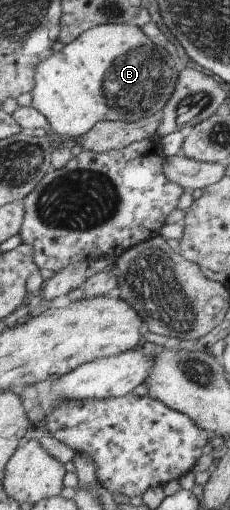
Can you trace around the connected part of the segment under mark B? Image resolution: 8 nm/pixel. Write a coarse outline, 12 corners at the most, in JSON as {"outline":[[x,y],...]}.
{"outline":[[135,24],[86,30],[36,68],[55,134],[163,112],[174,56]]}

